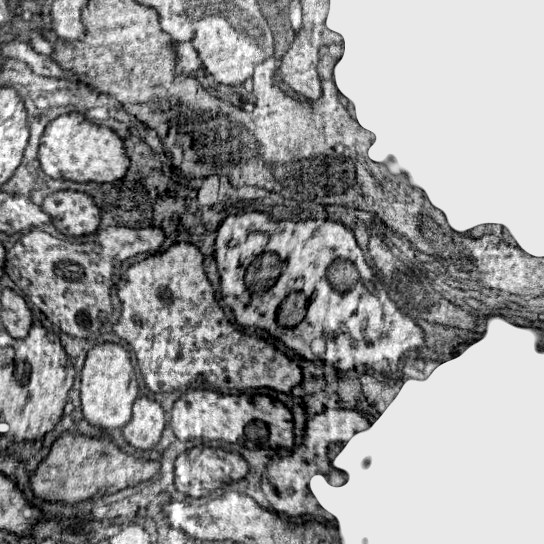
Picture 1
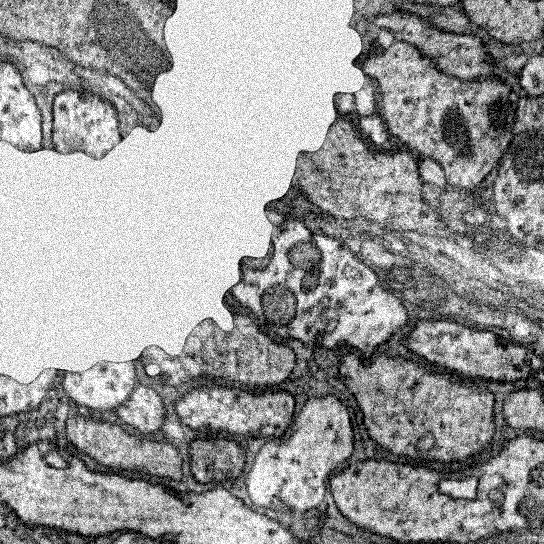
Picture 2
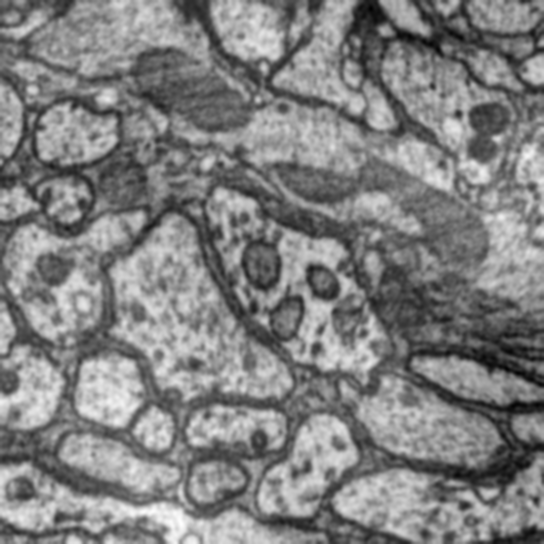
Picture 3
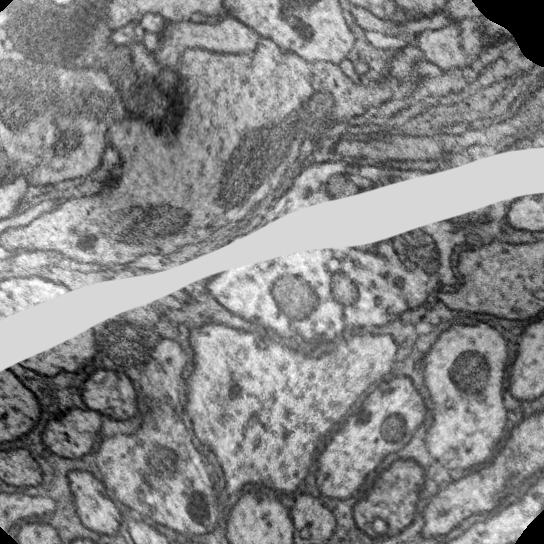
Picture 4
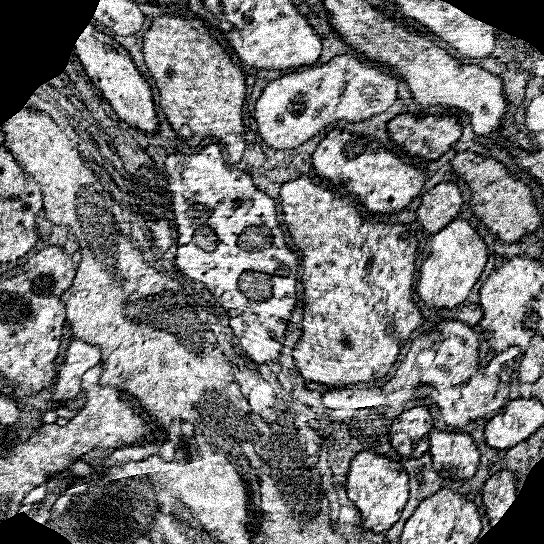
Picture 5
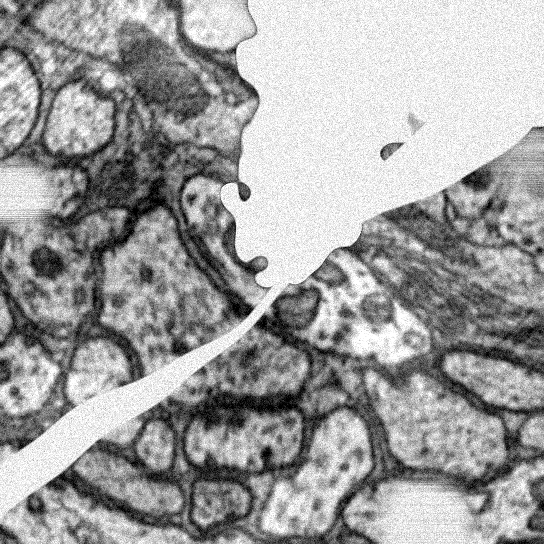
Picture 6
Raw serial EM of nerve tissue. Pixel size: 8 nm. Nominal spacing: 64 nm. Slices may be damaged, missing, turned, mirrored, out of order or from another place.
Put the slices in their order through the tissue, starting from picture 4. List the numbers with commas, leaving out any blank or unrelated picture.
4, 1, 5, 3, 6, 2

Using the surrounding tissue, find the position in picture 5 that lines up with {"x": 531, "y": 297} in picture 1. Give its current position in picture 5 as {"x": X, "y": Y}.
{"x": 54, "y": 122}

